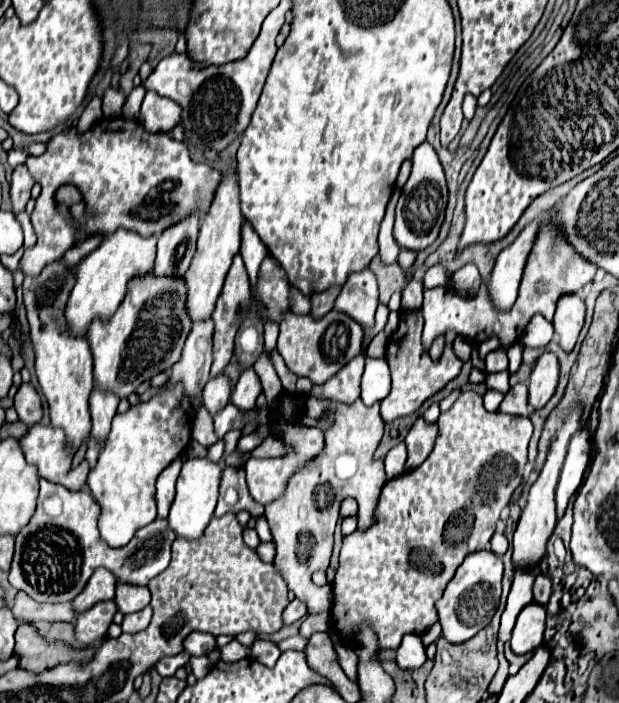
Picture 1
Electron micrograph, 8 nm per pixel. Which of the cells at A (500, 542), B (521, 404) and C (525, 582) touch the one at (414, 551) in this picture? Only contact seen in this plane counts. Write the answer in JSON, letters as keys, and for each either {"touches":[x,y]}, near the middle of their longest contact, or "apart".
{"A":{"touches":[490,539]},"B":{"touches":[511,414]},"C":"apart"}

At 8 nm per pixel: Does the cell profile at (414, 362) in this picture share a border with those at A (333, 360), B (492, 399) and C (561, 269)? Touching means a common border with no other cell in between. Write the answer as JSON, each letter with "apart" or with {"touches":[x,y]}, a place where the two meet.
{"A":"apart","B":"apart","C":{"touches":[422,333]}}

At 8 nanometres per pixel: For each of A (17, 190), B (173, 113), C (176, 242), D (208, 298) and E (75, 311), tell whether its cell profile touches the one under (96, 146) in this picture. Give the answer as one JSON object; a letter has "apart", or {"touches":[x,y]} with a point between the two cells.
{"A":{"touches":[29,172]},"B":{"touches":[151,131]},"C":{"touches":[180,221]},"D":{"touches":[213,198]},"E":{"touches":[131,231]}}

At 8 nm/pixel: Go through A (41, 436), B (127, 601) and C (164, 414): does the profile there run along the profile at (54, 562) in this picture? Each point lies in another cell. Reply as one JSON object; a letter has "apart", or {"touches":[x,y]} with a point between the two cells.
{"A":{"touches":[61,483]},"B":{"touches":[131,585]},"C":{"touches":[99,518]}}

